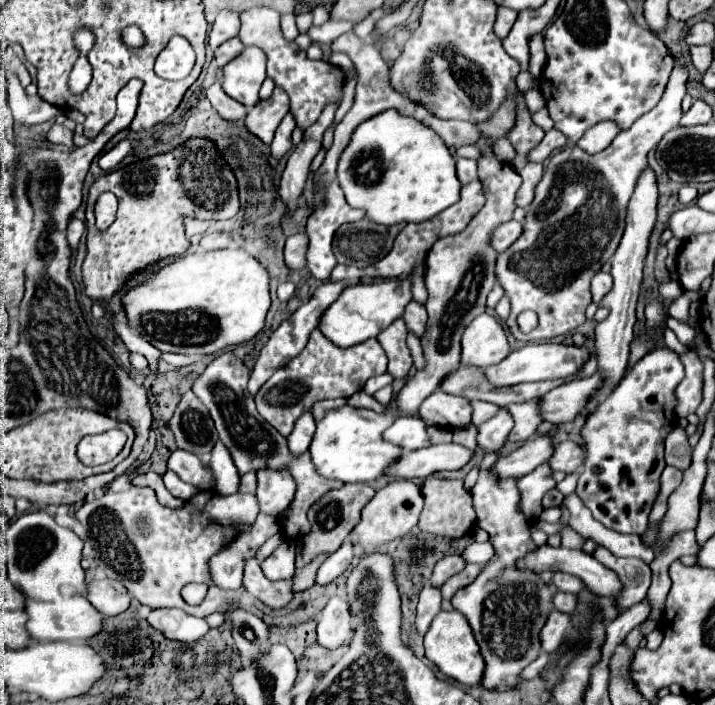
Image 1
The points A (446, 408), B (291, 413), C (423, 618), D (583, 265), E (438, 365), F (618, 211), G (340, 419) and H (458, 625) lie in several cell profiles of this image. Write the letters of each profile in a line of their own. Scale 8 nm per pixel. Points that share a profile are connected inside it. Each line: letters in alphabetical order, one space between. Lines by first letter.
A
B
C
D F
E
G
H

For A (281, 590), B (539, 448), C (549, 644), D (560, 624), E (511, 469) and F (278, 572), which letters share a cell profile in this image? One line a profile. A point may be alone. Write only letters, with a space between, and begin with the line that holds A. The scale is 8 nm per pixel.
A
B E
C D
F

